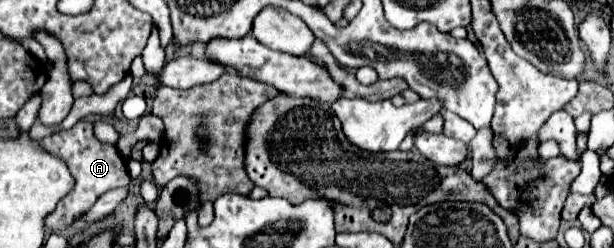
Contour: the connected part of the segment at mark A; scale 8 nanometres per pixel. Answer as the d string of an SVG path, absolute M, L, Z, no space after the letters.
M78 120L74 124L74 128L70 128L70 130L64 130L60 134L52 134L52 136L42 138L40 146L44 150L60 156L68 164L68 168L70 168L70 172L72 172L72 176L76 180L74 192L68 194L64 200L60 200L60 204L56 206L58 210L52 212L52 216L48 216L48 220L46 220L46 226L52 232L62 232L62 230L70 228L76 220L82 220L82 216L94 206L94 202L104 192L108 192L110 188L118 188L118 186L128 186L130 184L124 158L120 156L116 146L102 144L100 140L96 140L96 136L92 132L92 122L88 122L88 120Z

